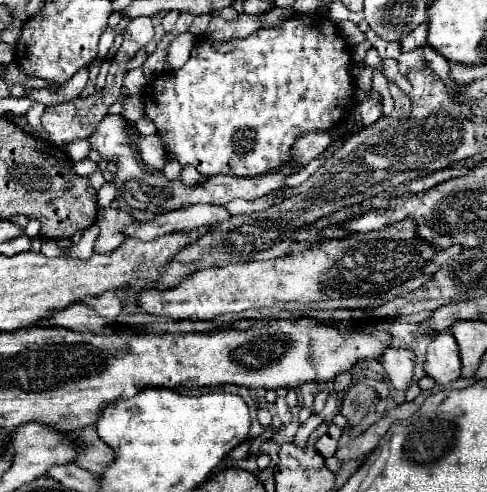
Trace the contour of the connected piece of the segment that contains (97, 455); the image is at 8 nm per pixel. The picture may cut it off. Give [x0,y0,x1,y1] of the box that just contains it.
[71,427,115,475]

